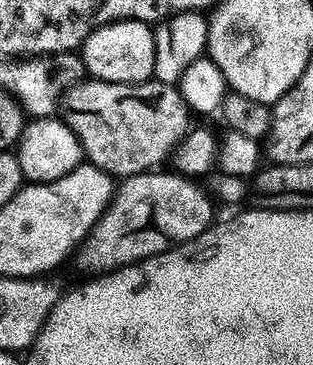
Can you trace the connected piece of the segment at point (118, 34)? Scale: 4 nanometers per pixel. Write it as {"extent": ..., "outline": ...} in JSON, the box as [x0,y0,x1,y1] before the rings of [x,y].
{"extent":[79,19,155,83],"outline":[[[123,19],[98,27],[79,48],[86,72],[104,83],[147,83],[153,79],[155,65],[155,31],[148,23],[137,19]]]}

